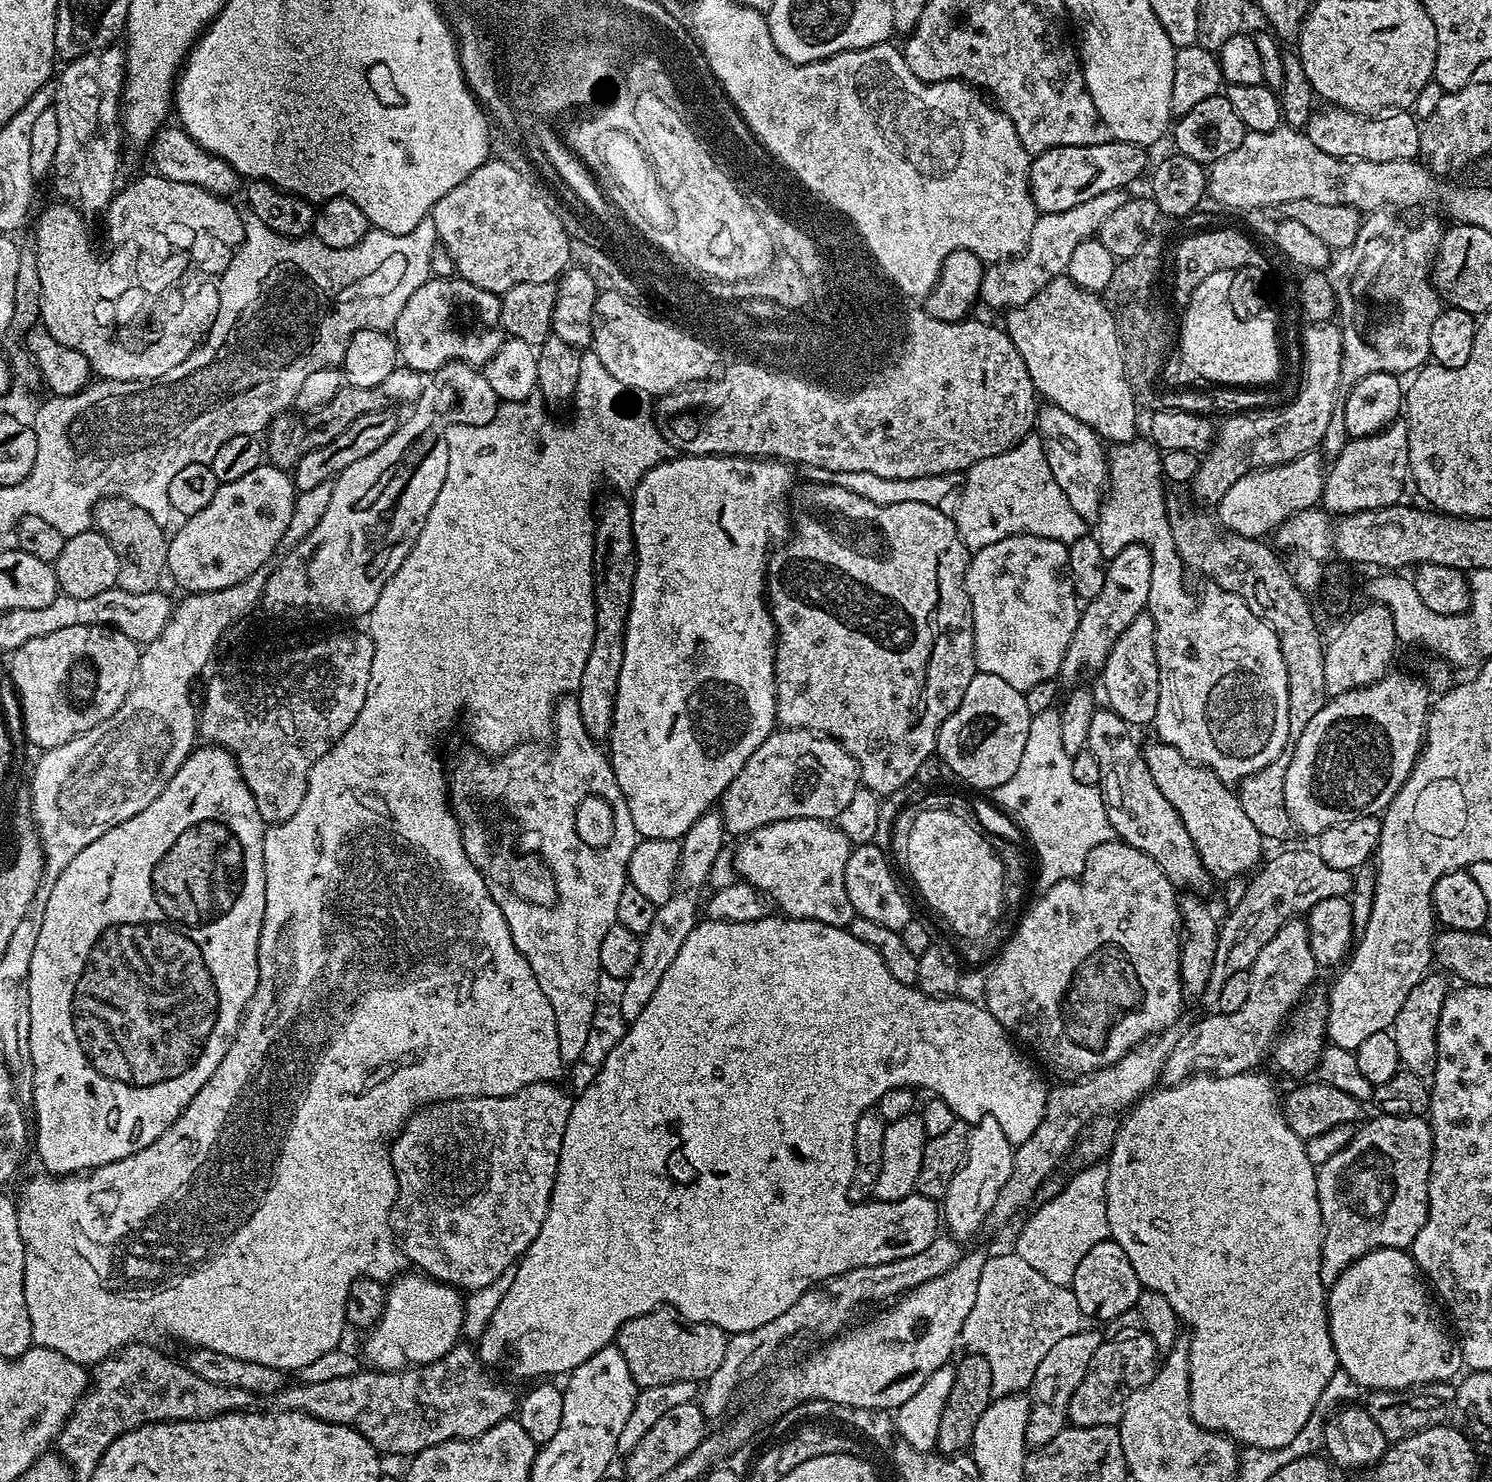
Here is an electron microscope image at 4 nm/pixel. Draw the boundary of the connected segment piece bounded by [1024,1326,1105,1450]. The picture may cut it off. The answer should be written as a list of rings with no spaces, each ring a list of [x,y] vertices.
[[[1088,1326],[1080,1331],[1061,1338],[1056,1345],[1038,1362],[1038,1370],[1034,1370],[1034,1378],[1026,1389],[1028,1398],[1028,1421],[1026,1422],[1025,1445],[1035,1450],[1046,1446],[1069,1423],[1068,1407],[1070,1398],[1074,1398],[1074,1390],[1082,1386],[1082,1378],[1086,1378],[1086,1370],[1090,1370],[1090,1358],[1098,1354],[1098,1346],[1104,1343],[1103,1331],[1096,1332]]]

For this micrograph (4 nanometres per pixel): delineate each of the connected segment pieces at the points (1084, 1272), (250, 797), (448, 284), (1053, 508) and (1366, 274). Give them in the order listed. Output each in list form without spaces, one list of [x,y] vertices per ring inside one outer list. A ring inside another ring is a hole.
[[[1111,1238],[1098,1242],[1098,1246],[1078,1262],[1070,1287],[1074,1298],[1078,1298],[1081,1317],[1093,1316],[1099,1322],[1118,1318],[1124,1311],[1135,1309],[1142,1289],[1138,1274],[1134,1274],[1134,1266],[1130,1266],[1130,1258],[1126,1258],[1126,1250]]]
[[[197,746],[192,753],[182,762],[182,766],[166,782],[166,790],[142,814],[134,814],[126,822],[114,826],[114,830],[106,830],[98,842],[90,842],[66,870],[62,870],[60,877],[54,882],[50,890],[50,902],[46,902],[46,918],[42,918],[42,930],[38,934],[38,943],[34,946],[34,958],[30,958],[30,978],[28,989],[30,990],[30,1062],[32,1063],[32,1099],[30,1107],[36,1111],[36,1126],[34,1122],[34,1148],[44,1163],[43,1171],[53,1177],[61,1178],[73,1174],[83,1174],[94,1168],[101,1168],[110,1162],[118,1162],[122,1158],[130,1158],[130,1154],[138,1154],[146,1146],[150,1146],[169,1126],[182,1114],[182,1110],[192,1101],[194,1094],[206,1086],[210,1074],[218,1070],[218,1062],[224,1054],[224,1049],[232,1043],[232,1037],[240,1029],[240,1020],[244,1017],[244,1010],[247,1008],[250,998],[258,984],[258,938],[262,934],[262,918],[264,917],[266,884],[264,878],[264,834],[266,825],[264,819],[258,814],[254,794],[246,786],[246,782],[240,774],[240,768],[236,760],[225,748],[219,746]]]
[[[429,278],[410,298],[406,298],[406,306],[402,306],[402,314],[398,314],[398,322],[394,329],[396,351],[403,367],[411,368],[413,373],[431,374],[446,366],[451,360],[467,360],[473,366],[482,366],[498,354],[502,342],[506,338],[500,324],[500,299],[497,293],[482,290],[470,282],[459,278],[452,280],[436,280]]]
[[[1029,433],[1026,439],[1009,451],[976,462],[966,471],[965,476],[966,482],[960,490],[960,500],[952,517],[959,537],[970,552],[985,549],[1002,538],[1023,534],[1050,537],[1067,545],[1072,545],[1086,534],[1086,522],[1074,510],[1061,486],[1054,480],[1053,472],[1045,458],[1044,442],[1037,433]]]
[[[1391,207],[1378,208],[1367,213],[1361,219],[1358,238],[1352,243],[1350,255],[1356,259],[1352,268],[1352,285],[1348,296],[1339,301],[1338,312],[1342,319],[1342,370],[1341,381],[1345,385],[1356,384],[1366,374],[1394,372],[1397,374],[1415,373],[1429,363],[1430,330],[1434,327],[1434,318],[1438,318],[1442,307],[1442,297],[1430,279],[1432,261],[1440,245],[1442,227],[1436,220],[1424,220],[1421,224],[1407,224],[1403,215],[1397,214]]]

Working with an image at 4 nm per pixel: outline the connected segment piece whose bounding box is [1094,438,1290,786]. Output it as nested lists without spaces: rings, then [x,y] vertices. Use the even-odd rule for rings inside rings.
[[[1140,438],[1131,444],[1115,445],[1107,453],[1108,460],[1108,482],[1106,487],[1106,495],[1104,497],[1104,505],[1100,508],[1100,515],[1095,521],[1094,537],[1097,543],[1101,546],[1101,554],[1105,561],[1110,561],[1116,557],[1122,550],[1126,550],[1126,546],[1131,544],[1143,544],[1150,554],[1150,594],[1148,595],[1147,612],[1154,618],[1154,642],[1156,643],[1156,661],[1160,667],[1160,693],[1158,694],[1158,710],[1156,711],[1156,719],[1154,721],[1154,729],[1161,741],[1165,744],[1174,744],[1179,752],[1187,754],[1194,758],[1195,763],[1204,765],[1209,768],[1213,774],[1220,779],[1221,782],[1229,786],[1239,785],[1241,780],[1246,779],[1250,774],[1254,774],[1258,770],[1262,770],[1262,766],[1270,766],[1270,762],[1274,762],[1274,758],[1278,758],[1278,754],[1282,754],[1282,750],[1289,747],[1290,741],[1290,694],[1288,693],[1288,671],[1286,670],[1286,662],[1282,658],[1282,650],[1280,643],[1276,637],[1276,631],[1264,621],[1264,617],[1256,611],[1252,605],[1246,603],[1238,594],[1227,592],[1225,588],[1219,588],[1217,584],[1211,582],[1205,583],[1206,586],[1200,592],[1200,597],[1196,597],[1194,593],[1188,592],[1188,584],[1184,581],[1184,572],[1186,573],[1186,565],[1184,559],[1178,554],[1176,543],[1172,537],[1170,530],[1170,522],[1168,521],[1168,501],[1166,499],[1166,481],[1164,479],[1164,471],[1160,465],[1161,449],[1157,448],[1152,443],[1151,439]]]

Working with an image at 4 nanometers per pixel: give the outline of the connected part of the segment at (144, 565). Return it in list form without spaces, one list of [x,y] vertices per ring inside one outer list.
[[[119,498],[102,500],[94,513],[94,528],[106,538],[106,542],[110,542],[110,546],[114,546],[114,554],[118,554],[120,569],[116,587],[130,594],[155,592],[161,587],[160,579],[165,579],[168,567],[169,537],[166,529],[158,526],[142,506],[134,506]]]

